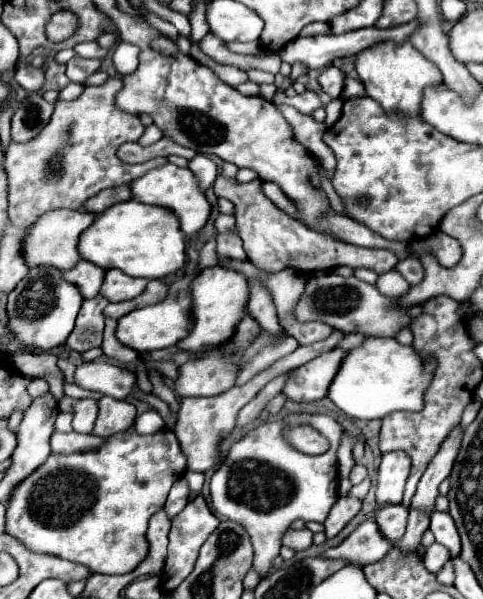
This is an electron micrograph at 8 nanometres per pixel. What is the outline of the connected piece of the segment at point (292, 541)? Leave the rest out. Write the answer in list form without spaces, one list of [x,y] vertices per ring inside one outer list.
[[[305,528],[305,530],[287,530],[285,532],[285,536],[281,538],[281,544],[283,546],[289,546],[291,550],[305,550],[305,548],[309,548],[311,544],[313,544],[313,534]]]

